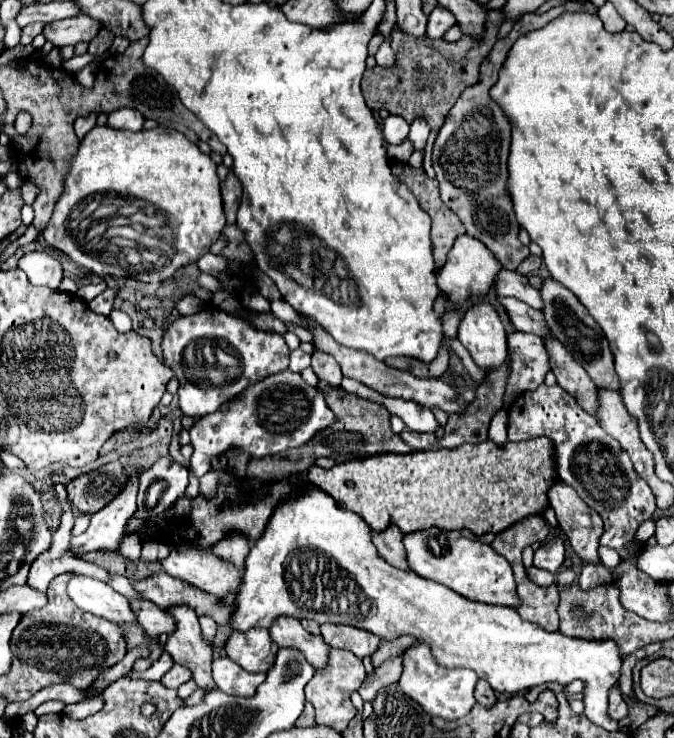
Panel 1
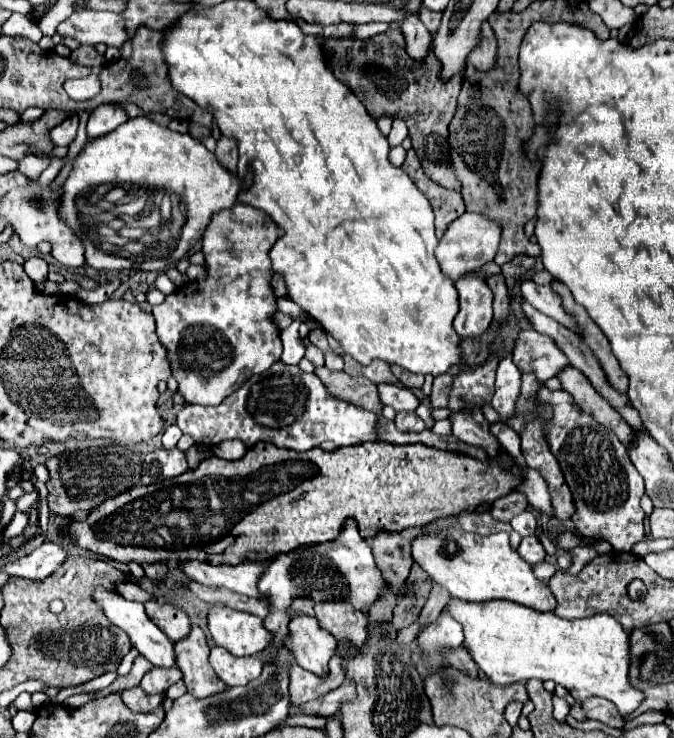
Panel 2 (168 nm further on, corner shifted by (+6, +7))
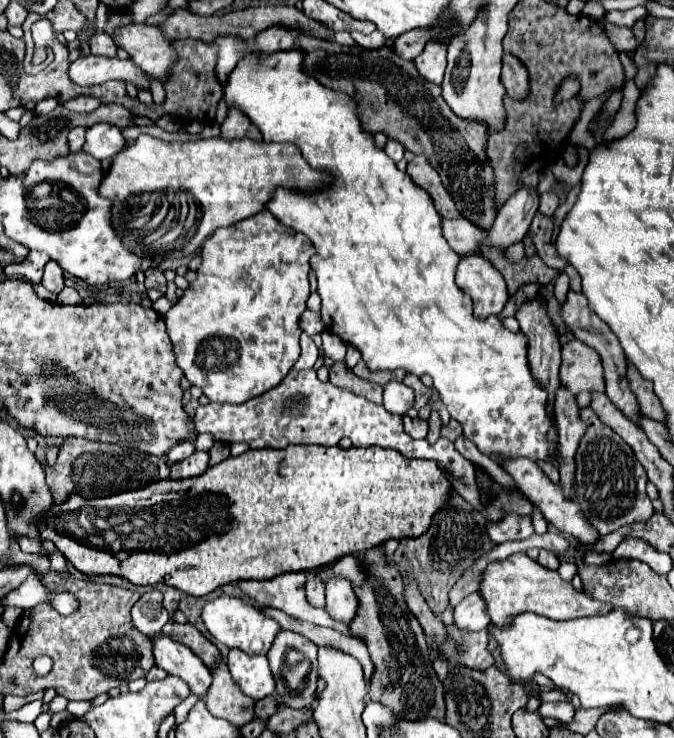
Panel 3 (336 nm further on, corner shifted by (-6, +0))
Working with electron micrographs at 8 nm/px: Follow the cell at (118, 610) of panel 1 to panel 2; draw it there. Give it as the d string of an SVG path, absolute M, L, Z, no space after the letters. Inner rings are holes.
M94 591L96 601L100 603L100 607L104 609L104 613L108 615L108 619L118 625L120 629L124 629L134 645L134 649L138 649L138 653L142 657L146 657L152 665L156 667L174 667L176 665L176 653L174 653L174 641L170 641L148 617L144 611L142 603L136 601L126 601L122 595L114 593L114 591Z

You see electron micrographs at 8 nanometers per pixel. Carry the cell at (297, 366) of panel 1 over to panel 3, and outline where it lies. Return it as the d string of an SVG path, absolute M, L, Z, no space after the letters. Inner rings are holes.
M302 333L300 336L301 353L298 362L294 364L296 370L310 370L314 368L316 364L316 358L318 358L318 348L314 346L312 338L306 333Z

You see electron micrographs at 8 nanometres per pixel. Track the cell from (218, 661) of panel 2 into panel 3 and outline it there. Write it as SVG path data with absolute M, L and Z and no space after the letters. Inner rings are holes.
M230 650L228 668L240 690L254 698L266 698L276 690L276 682L266 656L248 656L242 650Z

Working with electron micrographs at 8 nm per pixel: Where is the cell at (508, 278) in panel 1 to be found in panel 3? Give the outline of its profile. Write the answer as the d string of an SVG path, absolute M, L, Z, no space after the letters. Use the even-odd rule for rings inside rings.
M572 290L566 294L564 304L560 304L560 316L562 316L562 320L564 320L564 326L566 326L578 340L582 340L584 344L592 346L592 348L600 354L602 366L604 366L604 380L606 380L606 394L608 394L608 398L610 398L632 422L636 422L636 418L638 418L638 414L640 414L640 406L638 406L638 402L636 402L632 390L628 388L628 382L626 382L626 356L624 356L624 350L622 350L620 342L618 342L618 338L614 336L614 332L612 332L608 326L604 326L604 322L602 322L596 314L592 314L592 310L588 308L588 302L586 302L584 294L576 294L576 292L572 292Z

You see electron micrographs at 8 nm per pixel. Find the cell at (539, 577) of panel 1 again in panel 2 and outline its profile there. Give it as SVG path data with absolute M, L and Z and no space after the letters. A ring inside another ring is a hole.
M542 561L542 563L534 565L534 571L536 571L536 577L540 577L540 579L550 579L550 577L558 571L558 567L556 567L554 563L546 563L546 561Z

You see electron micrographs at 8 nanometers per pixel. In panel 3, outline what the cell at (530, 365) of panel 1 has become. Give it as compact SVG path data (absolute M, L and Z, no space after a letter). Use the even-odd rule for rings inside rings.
M570 340L562 344L560 380L562 380L562 386L572 394L578 394L584 390L604 392L602 362L596 350L592 350L580 340Z

